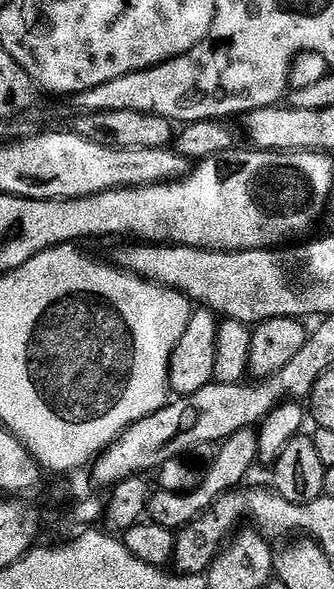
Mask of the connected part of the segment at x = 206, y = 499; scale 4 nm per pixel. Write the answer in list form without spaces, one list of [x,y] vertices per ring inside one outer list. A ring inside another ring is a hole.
[[[249,429],[234,433],[234,437],[225,439],[219,444],[216,460],[212,464],[207,464],[203,472],[200,484],[192,491],[165,491],[156,489],[148,496],[147,518],[154,525],[162,525],[162,529],[170,529],[174,533],[179,532],[181,527],[190,525],[200,516],[205,515],[223,495],[229,491],[235,491],[241,486],[240,483],[248,475],[248,470],[252,466],[257,466],[258,441],[256,431]]]

